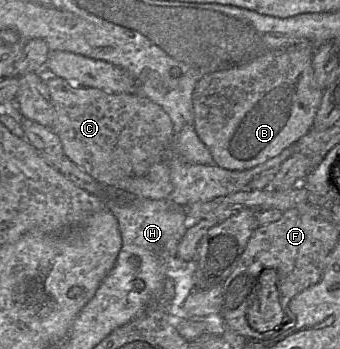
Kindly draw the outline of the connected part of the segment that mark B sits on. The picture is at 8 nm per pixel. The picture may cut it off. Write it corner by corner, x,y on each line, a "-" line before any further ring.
293,46
269,52
236,68
209,73
198,81
193,93
193,125
211,152
213,165
231,171
249,170
279,155
312,129
324,90
314,80
313,54
310,46

